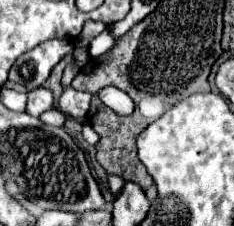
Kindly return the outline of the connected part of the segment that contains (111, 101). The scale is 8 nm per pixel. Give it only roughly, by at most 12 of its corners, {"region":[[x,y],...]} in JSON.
{"region":[[116,87],[102,89],[102,103],[122,117],[134,113],[134,101]]}

